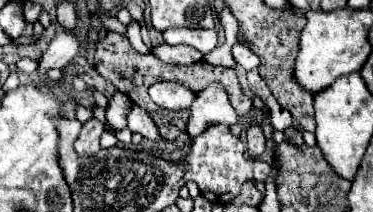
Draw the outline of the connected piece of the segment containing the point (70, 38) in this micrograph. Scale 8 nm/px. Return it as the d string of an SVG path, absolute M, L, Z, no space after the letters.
M62 30L56 34L56 38L50 42L50 46L46 48L46 52L40 58L38 70L40 74L44 74L48 68L64 68L68 66L74 56L80 50L80 40L78 34L74 30Z

